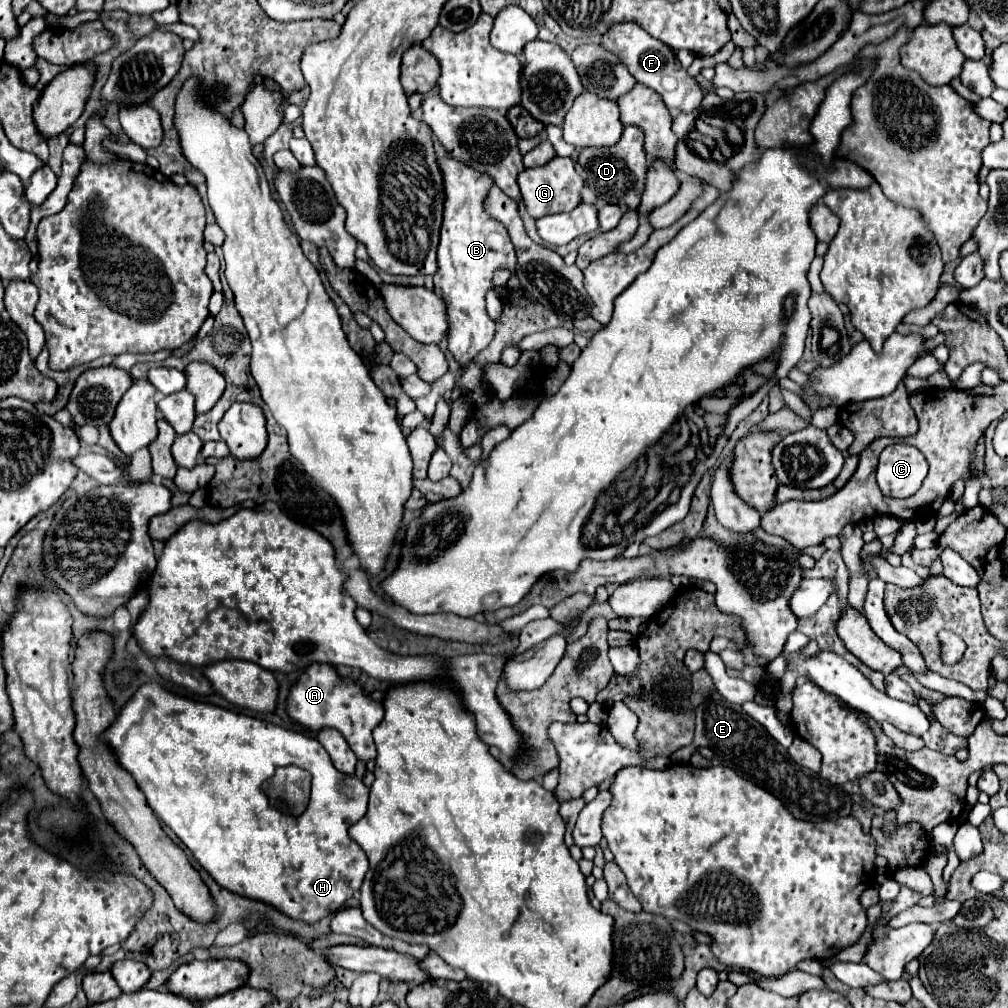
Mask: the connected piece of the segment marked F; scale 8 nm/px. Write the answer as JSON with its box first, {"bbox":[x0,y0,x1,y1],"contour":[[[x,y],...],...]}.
{"bbox":[600,22,704,114],"contour":[[[624,22],[624,24],[610,26],[610,30],[602,36],[600,44],[608,52],[618,56],[620,62],[628,68],[628,72],[640,84],[646,84],[652,90],[656,90],[662,96],[662,100],[666,102],[668,110],[672,110],[674,114],[694,110],[700,104],[700,98],[704,96],[704,92],[702,92],[700,84],[692,76],[688,76],[686,70],[680,66],[674,50],[668,48],[666,44],[662,44],[660,40],[652,38],[650,34],[646,34],[646,30],[640,30],[640,26],[636,26],[634,22]]]}

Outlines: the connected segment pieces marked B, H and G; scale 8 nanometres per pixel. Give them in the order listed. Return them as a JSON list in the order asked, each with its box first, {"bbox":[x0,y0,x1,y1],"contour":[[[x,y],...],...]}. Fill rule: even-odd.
[{"bbox":[434,158,516,420],"contour":[[[440,158],[440,170],[444,174],[444,222],[438,244],[438,272],[434,274],[434,292],[444,300],[448,312],[448,350],[456,362],[464,368],[464,374],[456,380],[456,388],[462,390],[464,402],[470,406],[468,420],[476,420],[476,412],[492,398],[492,390],[484,380],[482,364],[474,362],[476,354],[484,350],[494,338],[494,320],[486,312],[486,290],[492,288],[492,274],[496,268],[506,266],[514,272],[516,252],[504,230],[502,222],[484,212],[484,198],[494,184],[486,174],[462,166],[462,162]]]},{"bbox":[100,682,370,922],"contour":[[[158,682],[142,684],[100,738],[112,748],[118,764],[132,774],[154,814],[226,890],[268,902],[282,914],[304,922],[318,922],[334,914],[358,892],[368,872],[368,858],[348,836],[348,828],[366,814],[370,790],[356,776],[340,774],[316,738],[208,702],[176,696]],[[290,764],[312,774],[312,798],[300,816],[282,814],[262,792],[262,782],[272,778],[274,768]]]},{"bbox":[518,158,584,218],"contour":[[[552,158],[544,166],[538,168],[526,168],[518,176],[518,186],[522,194],[522,202],[532,218],[542,218],[556,212],[570,212],[580,202],[580,188],[584,186],[584,180],[574,170],[572,158]]]}]

